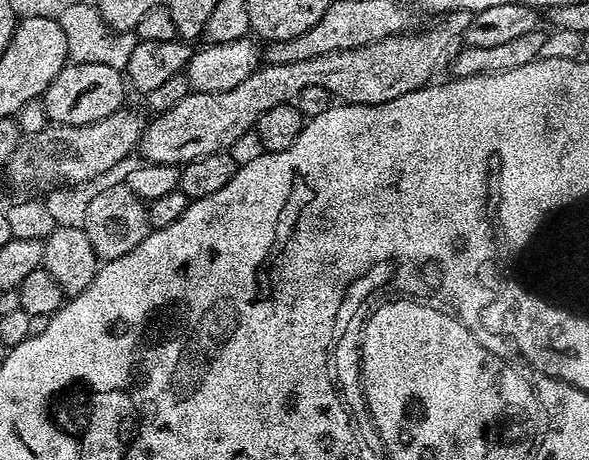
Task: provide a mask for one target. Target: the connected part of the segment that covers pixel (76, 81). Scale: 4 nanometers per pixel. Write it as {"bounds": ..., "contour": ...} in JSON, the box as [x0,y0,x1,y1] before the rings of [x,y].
{"bounds":[42,63,126,125],"contour":[[[69,63],[50,83],[42,98],[47,120],[53,125],[81,125],[94,123],[98,119],[106,119],[114,115],[124,104],[126,77],[114,67],[106,67],[106,63]]]}

